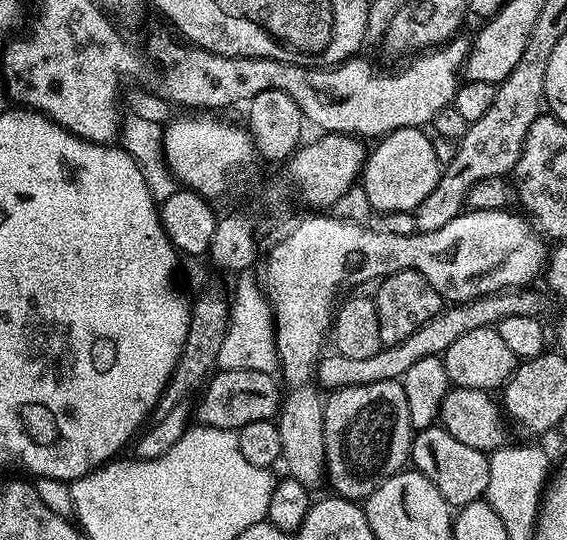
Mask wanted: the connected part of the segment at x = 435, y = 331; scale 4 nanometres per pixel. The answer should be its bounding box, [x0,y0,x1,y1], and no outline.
[316,287,541,390]

